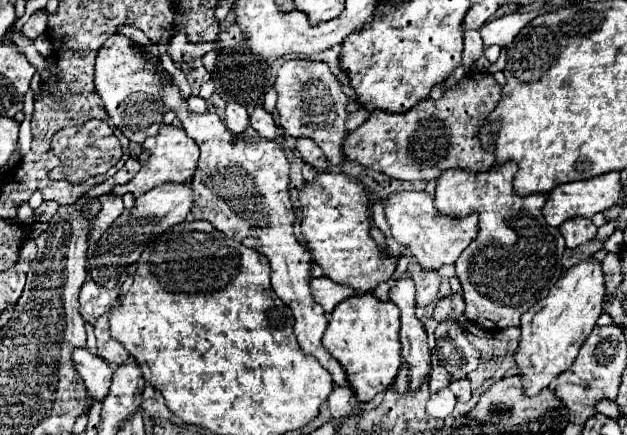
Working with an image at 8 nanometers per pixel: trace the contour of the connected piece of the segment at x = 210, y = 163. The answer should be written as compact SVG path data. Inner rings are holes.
M172 79L168 85L164 85L162 97L166 107L176 111L176 115L182 119L188 137L192 137L200 147L198 167L192 177L194 219L212 223L226 237L244 243L246 247L252 247L268 257L272 269L272 289L294 313L294 333L302 351L314 355L320 365L328 369L334 383L348 385L342 365L320 343L328 319L326 311L312 299L310 293L312 255L302 243L298 243L292 231L296 215L290 201L290 163L282 147L258 135L236 135L224 127L220 117L214 113L190 113L188 103L180 97L180 91Z

